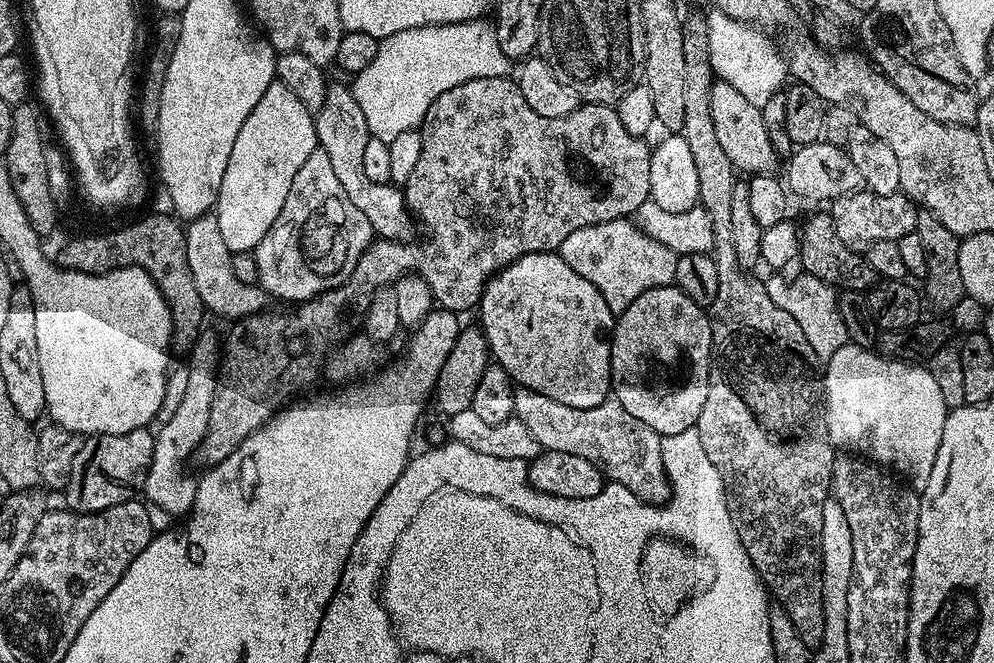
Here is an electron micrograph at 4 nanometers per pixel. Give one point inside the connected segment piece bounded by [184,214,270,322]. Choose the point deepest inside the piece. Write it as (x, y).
(210, 262)

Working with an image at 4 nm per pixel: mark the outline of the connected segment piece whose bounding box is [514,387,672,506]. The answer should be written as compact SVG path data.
M517 387L514 406L514 416L526 424L543 451L578 454L578 458L594 462L611 483L626 486L630 494L646 504L660 506L671 498L672 487L664 469L660 435L650 430L646 422L638 422L615 398L603 400L598 406L575 408L566 406L566 402L554 402L546 394Z

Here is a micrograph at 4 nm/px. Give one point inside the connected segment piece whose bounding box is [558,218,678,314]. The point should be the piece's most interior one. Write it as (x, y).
(617, 258)

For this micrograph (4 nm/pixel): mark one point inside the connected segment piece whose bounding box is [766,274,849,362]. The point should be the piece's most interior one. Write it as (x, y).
(814, 304)

